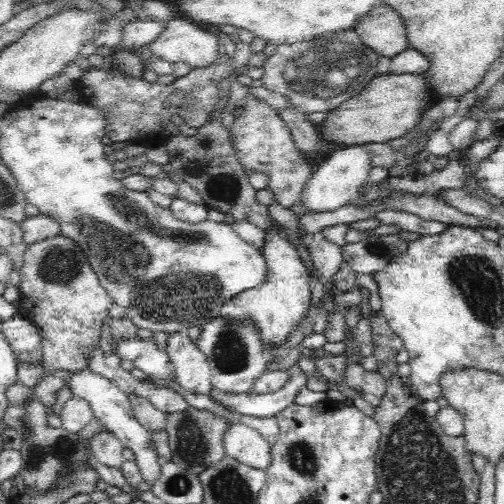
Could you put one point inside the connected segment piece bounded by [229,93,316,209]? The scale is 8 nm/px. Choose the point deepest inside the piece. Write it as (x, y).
(262, 142)

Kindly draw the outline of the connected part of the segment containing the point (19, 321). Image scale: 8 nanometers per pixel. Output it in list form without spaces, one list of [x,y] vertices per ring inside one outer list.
[[[14,316],[1,324],[5,340],[10,344],[17,362],[40,365],[43,347],[40,329],[27,318]]]

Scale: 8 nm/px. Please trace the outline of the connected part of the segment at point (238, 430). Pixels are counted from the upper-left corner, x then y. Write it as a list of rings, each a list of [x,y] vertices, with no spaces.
[[[240,422],[232,423],[223,436],[225,454],[242,464],[265,471],[271,466],[271,446],[253,428]]]

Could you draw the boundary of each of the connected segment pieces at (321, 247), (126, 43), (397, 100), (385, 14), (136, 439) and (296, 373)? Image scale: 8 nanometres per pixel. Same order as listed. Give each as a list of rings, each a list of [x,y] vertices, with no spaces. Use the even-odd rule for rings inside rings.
[[[322,231],[316,232],[308,239],[308,251],[318,275],[324,280],[332,280],[343,262],[343,248],[327,241]]]
[[[134,18],[123,27],[123,36],[116,51],[136,50],[144,44],[150,44],[166,28],[166,23]]]
[[[392,72],[369,80],[368,86],[356,96],[340,103],[332,109],[318,125],[318,131],[324,142],[336,144],[363,145],[364,143],[386,143],[403,137],[416,128],[427,103],[424,79],[420,74],[394,74]]]
[[[387,5],[369,10],[352,29],[366,47],[380,56],[391,59],[408,48],[404,19]]]
[[[86,368],[74,369],[73,373],[70,378],[62,380],[64,386],[66,385],[73,392],[72,398],[88,401],[95,419],[99,420],[108,432],[114,433],[115,437],[121,440],[126,448],[130,448],[134,452],[133,461],[138,467],[141,478],[152,490],[152,486],[161,476],[163,465],[160,465],[160,460],[162,458],[158,456],[156,448],[150,445],[150,442],[153,442],[151,431],[144,428],[134,417],[129,394],[124,392],[113,380],[108,380],[108,378],[100,376],[99,373],[94,373]]]
[[[294,364],[288,371],[290,371],[290,380],[276,392],[230,394],[212,386],[208,397],[211,396],[218,404],[231,408],[240,415],[255,416],[256,418],[275,417],[294,403],[294,398],[300,388],[307,387],[307,372],[302,371],[298,364]]]

